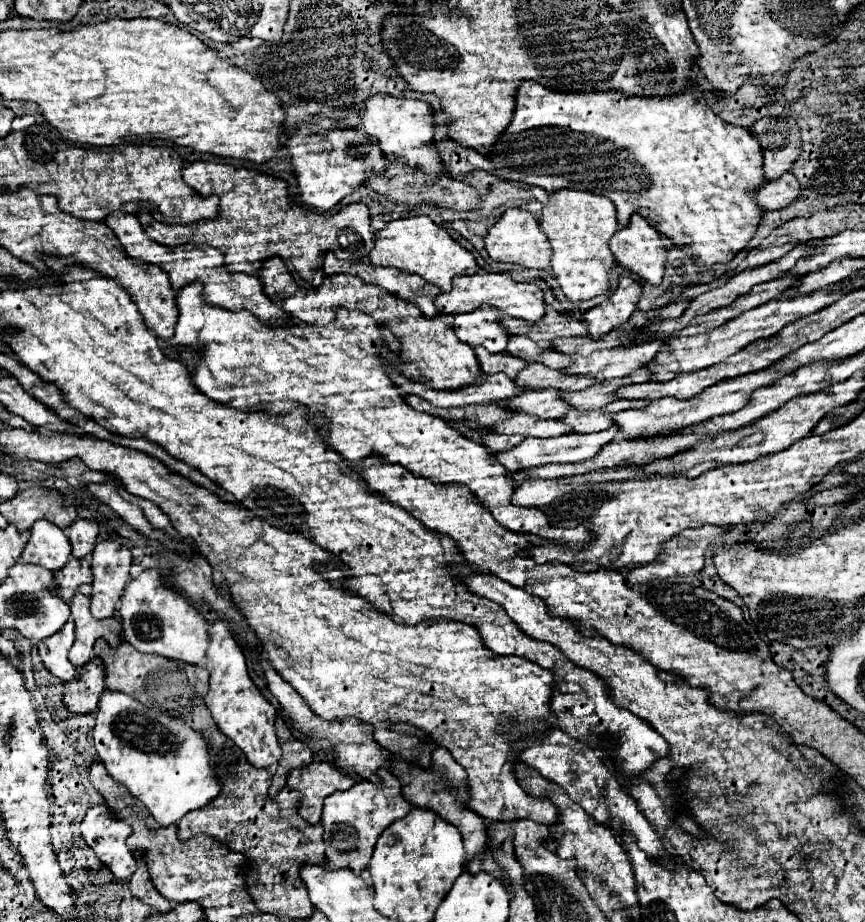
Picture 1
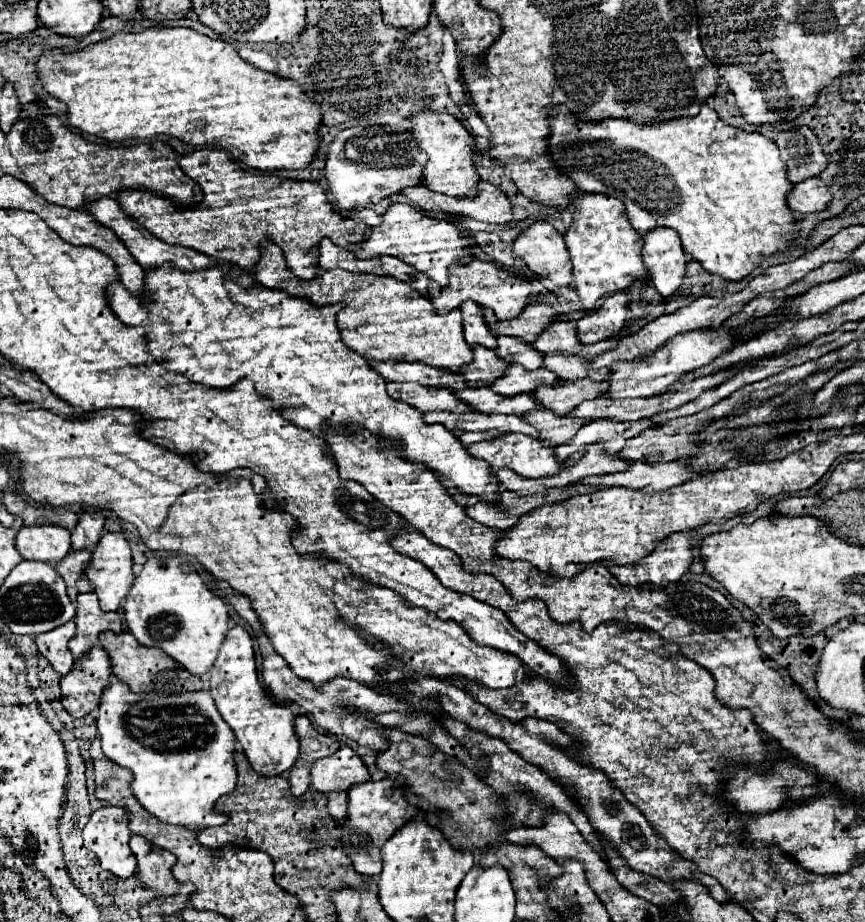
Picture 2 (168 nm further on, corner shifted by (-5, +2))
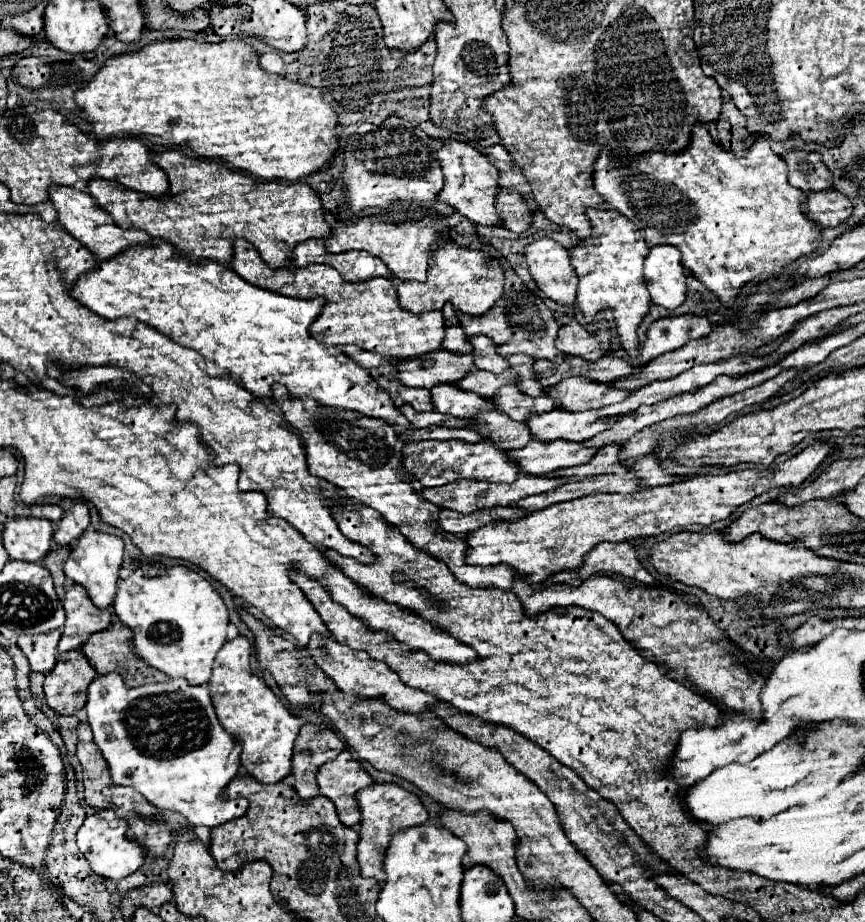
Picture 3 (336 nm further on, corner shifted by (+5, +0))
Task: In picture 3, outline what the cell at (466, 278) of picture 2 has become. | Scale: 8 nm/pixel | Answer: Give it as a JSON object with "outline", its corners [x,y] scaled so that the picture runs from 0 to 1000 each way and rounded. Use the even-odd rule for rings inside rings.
{"outline":[[[518,262],[504,269],[504,273],[499,273],[495,304],[490,308],[465,306],[460,310],[460,330],[472,338],[486,341],[490,336],[509,336],[516,328],[523,328],[527,336],[543,341],[543,343],[555,343],[573,330],[580,317],[583,317],[583,293],[576,286],[576,282],[564,280],[562,275],[553,271],[536,269],[527,262]]]}

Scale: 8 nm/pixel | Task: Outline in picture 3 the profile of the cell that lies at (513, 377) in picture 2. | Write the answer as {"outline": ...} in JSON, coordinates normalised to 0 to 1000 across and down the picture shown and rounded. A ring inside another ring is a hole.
{"outline":[[[546,401],[536,412],[529,412],[527,419],[539,425],[550,425],[553,430],[569,430],[578,419],[583,419],[583,406],[569,406],[560,401]]]}

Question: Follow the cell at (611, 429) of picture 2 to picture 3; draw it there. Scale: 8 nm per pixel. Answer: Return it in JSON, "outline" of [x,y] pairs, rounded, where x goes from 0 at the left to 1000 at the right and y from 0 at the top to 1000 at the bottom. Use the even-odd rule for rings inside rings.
{"outline":[[[615,477],[615,482],[608,482],[601,488],[592,488],[592,495],[597,495],[597,503],[601,503],[601,510],[608,514],[634,514],[647,508],[668,505],[680,501],[687,492],[689,486],[677,486],[673,479],[654,477]]]}

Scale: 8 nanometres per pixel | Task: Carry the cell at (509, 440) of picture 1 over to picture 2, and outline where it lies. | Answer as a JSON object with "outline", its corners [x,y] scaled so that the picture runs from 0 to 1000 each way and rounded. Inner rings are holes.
{"outline":[[[562,466],[562,469],[525,469],[527,475],[536,482],[536,484],[543,484],[548,479],[557,479],[557,477],[566,477],[566,475],[576,475],[578,469],[576,466]]]}

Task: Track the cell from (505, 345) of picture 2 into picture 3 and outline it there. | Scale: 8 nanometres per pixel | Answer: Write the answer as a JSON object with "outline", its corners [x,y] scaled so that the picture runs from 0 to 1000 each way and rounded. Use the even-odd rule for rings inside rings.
{"outline":[[[546,364],[543,373],[546,373],[548,395],[550,395],[553,401],[562,401],[562,403],[569,403],[569,406],[580,406],[583,401],[590,399],[585,388],[580,388],[573,382],[573,373],[569,373],[566,367],[562,367],[562,364]]]}

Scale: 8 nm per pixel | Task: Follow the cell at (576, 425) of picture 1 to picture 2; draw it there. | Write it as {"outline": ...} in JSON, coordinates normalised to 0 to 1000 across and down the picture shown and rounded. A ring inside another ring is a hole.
{"outline":[[[620,445],[606,451],[608,458],[624,466],[624,477],[636,484],[647,484],[659,479],[664,471],[675,462],[677,456],[661,451],[643,451],[638,445]]]}

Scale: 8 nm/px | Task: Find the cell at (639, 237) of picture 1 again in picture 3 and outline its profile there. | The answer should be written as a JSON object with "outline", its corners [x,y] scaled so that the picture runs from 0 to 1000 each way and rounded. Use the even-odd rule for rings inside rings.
{"outline":[[[756,267],[745,284],[745,295],[756,330],[779,336],[793,325],[793,295],[779,267]]]}

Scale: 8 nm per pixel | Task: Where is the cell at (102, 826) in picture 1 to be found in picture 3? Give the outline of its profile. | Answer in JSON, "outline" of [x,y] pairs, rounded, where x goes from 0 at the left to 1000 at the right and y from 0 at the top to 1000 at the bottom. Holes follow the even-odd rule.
{"outline":[[[113,879],[104,885],[99,885],[95,898],[90,900],[90,920],[97,926],[97,931],[104,935],[106,944],[113,950],[120,950],[127,954],[139,954],[139,952],[157,946],[171,928],[166,918],[162,918],[157,911],[148,911],[146,889],[136,887],[132,879]]]}

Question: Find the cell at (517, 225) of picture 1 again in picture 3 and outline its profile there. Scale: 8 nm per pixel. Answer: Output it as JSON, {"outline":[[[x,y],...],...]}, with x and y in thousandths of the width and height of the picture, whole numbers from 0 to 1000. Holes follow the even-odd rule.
{"outline":[[[624,258],[608,267],[608,284],[622,312],[645,330],[666,328],[666,295],[657,282],[657,271],[638,258]]]}

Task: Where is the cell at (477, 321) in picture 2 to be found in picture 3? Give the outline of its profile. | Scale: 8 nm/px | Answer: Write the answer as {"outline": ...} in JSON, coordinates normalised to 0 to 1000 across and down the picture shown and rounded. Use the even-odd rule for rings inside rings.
{"outline":[[[529,351],[516,356],[516,364],[513,364],[511,377],[518,380],[518,382],[541,382],[541,384],[546,382],[541,364],[536,362],[536,358]]]}

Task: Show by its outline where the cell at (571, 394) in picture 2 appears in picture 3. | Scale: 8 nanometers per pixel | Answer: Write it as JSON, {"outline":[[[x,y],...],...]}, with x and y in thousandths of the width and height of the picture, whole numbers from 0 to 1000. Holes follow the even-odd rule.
{"outline":[[[594,416],[578,421],[578,425],[573,425],[573,430],[569,430],[569,434],[573,434],[573,445],[592,451],[592,456],[608,456],[615,447],[627,449],[627,447],[636,447],[638,443],[643,443],[640,434],[636,430],[613,432],[613,430],[599,425],[599,421]]]}

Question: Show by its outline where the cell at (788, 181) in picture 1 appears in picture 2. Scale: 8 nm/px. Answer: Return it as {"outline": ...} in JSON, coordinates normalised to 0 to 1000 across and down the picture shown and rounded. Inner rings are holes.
{"outline":[[[932,193],[923,200],[918,200],[916,208],[909,213],[909,219],[918,232],[929,234],[936,230],[953,228],[955,221],[960,219],[960,215],[962,215],[962,210],[950,195]]]}

